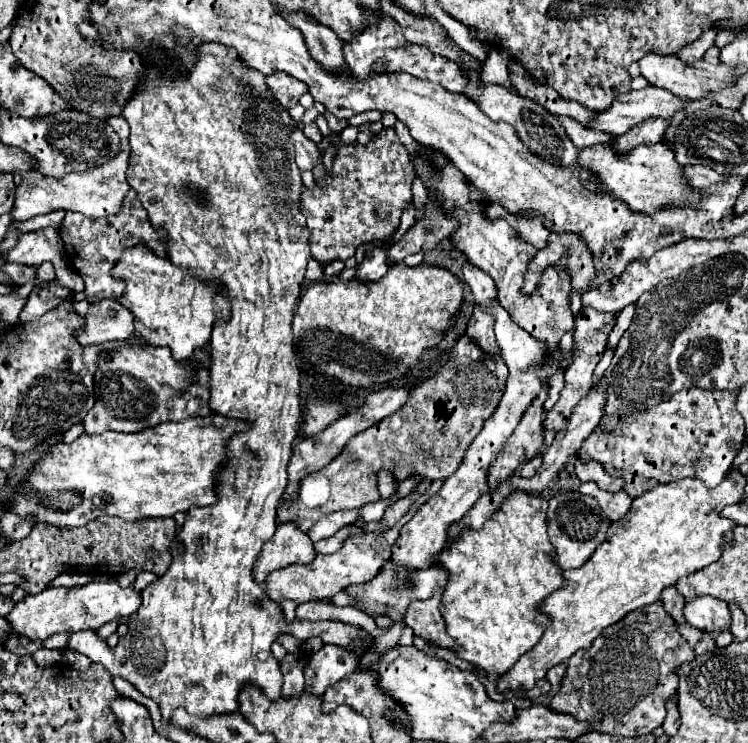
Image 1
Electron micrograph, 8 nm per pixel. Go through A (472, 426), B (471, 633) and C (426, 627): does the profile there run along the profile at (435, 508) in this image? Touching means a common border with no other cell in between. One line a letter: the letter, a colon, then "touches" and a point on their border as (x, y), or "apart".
A: touches (484, 420)
B: touches (439, 553)
C: apart

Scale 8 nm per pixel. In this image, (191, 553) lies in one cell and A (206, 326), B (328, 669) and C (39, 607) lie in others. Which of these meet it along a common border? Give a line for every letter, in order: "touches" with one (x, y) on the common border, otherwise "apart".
A: touches (193, 273)
B: touches (337, 645)
C: touches (83, 630)

